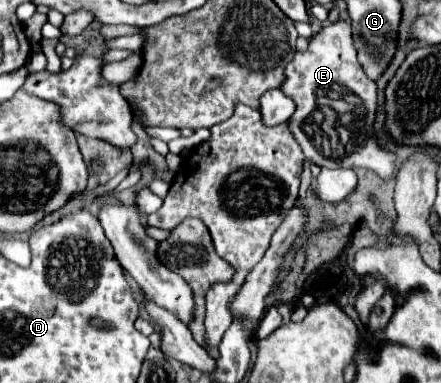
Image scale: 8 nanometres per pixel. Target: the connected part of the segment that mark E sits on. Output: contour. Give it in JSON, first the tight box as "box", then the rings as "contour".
{"box":[281,20,395,180],"contour":[[[343,20],[329,24],[321,28],[309,42],[309,48],[305,52],[297,52],[291,64],[285,68],[285,80],[281,84],[283,94],[291,96],[295,100],[295,114],[287,122],[291,128],[291,134],[295,136],[297,144],[301,146],[305,158],[317,166],[325,168],[371,168],[381,178],[389,180],[395,168],[395,154],[389,154],[381,150],[375,144],[373,134],[373,120],[375,120],[375,106],[377,106],[377,86],[367,78],[363,72],[363,66],[357,60],[357,50],[353,46],[351,38],[351,26]]]}

